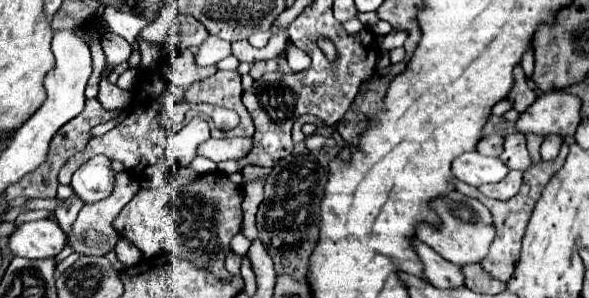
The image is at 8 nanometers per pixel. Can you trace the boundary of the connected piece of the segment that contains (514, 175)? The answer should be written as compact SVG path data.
M511 171L503 181L499 181L497 185L481 185L479 191L487 197L493 197L493 199L511 199L513 195L517 195L519 187L521 187L521 181L523 181L523 171Z

